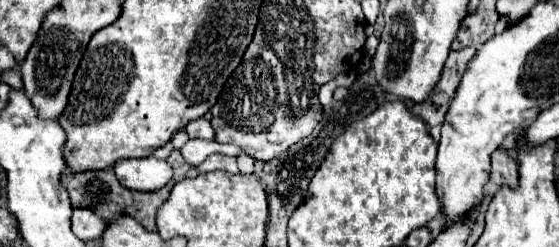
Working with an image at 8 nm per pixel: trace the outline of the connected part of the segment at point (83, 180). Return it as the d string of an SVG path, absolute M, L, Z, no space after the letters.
M178 149L172 151L172 155L168 157L168 163L170 163L172 169L174 169L174 181L168 183L166 187L162 187L162 189L156 191L156 193L138 193L138 191L130 191L130 189L122 187L122 185L118 183L116 175L112 173L112 169L106 169L106 171L86 171L86 173L78 173L78 175L74 175L70 169L64 169L60 183L62 183L62 185L66 187L66 191L70 193L72 207L78 207L78 209L88 207L88 209L92 209L106 225L110 225L118 215L130 215L130 217L134 217L144 229L154 231L154 229L156 229L156 223L154 223L154 219L156 219L156 209L168 199L172 185L174 185L178 179L186 177L186 173L192 169L192 165L184 161L184 157L182 157L182 153L180 153Z

